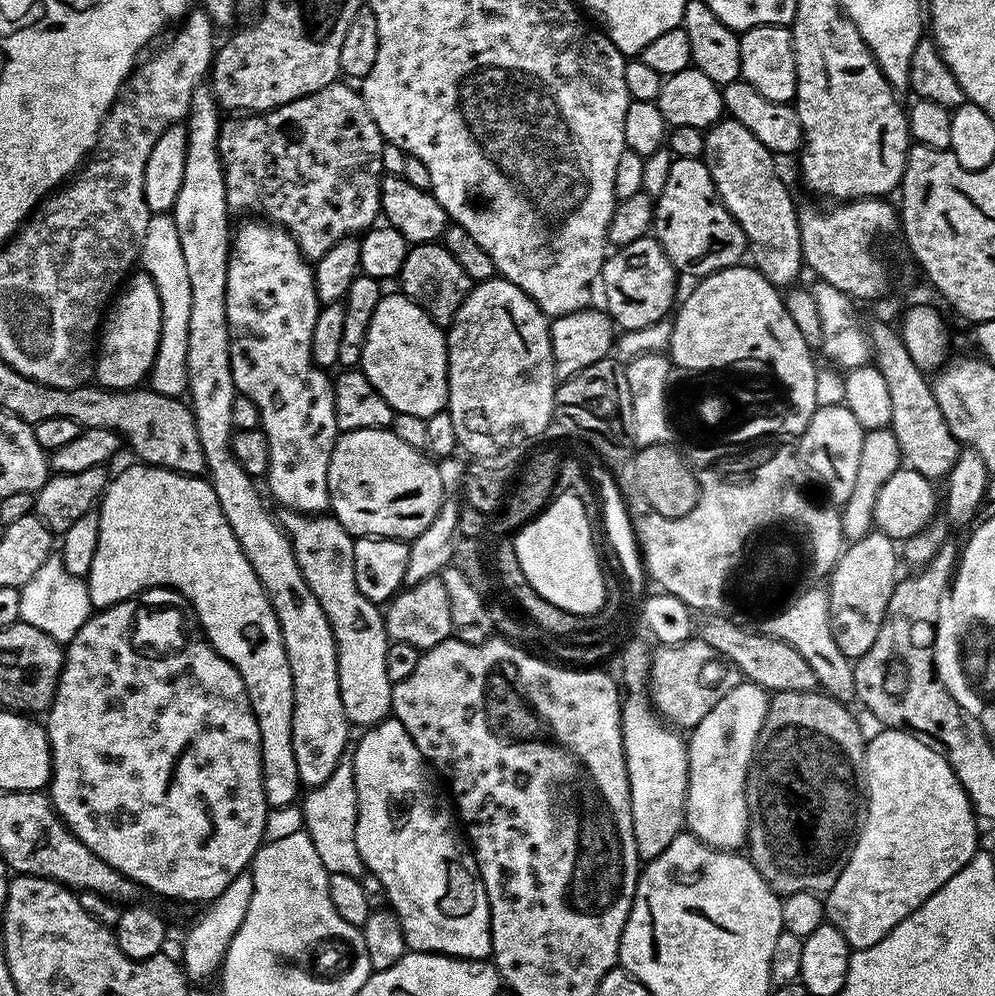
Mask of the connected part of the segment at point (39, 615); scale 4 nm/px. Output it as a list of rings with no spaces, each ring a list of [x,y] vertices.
[[[56,554],[42,562],[42,566],[38,566],[38,571],[34,573],[34,578],[30,578],[30,582],[23,584],[19,590],[20,620],[61,642],[72,640],[94,611],[87,583],[81,577],[71,576]]]

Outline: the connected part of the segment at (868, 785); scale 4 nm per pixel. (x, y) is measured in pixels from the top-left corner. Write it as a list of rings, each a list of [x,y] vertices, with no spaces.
[[[884,728],[873,740],[871,737],[867,741],[864,750],[864,787],[866,789],[864,827],[860,830],[860,837],[856,839],[852,853],[844,862],[842,874],[838,874],[838,882],[834,882],[834,886],[826,893],[824,900],[827,923],[832,924],[840,931],[846,938],[849,949],[852,950],[874,946],[874,942],[886,938],[886,934],[890,934],[890,930],[894,930],[894,926],[898,926],[898,922],[902,922],[911,912],[918,910],[918,906],[922,906],[941,886],[950,882],[950,878],[954,878],[954,874],[958,874],[958,870],[966,867],[978,851],[978,845],[976,845],[978,817],[973,812],[972,804],[968,801],[967,794],[962,790],[954,770],[950,770],[950,766],[946,762],[946,758],[942,758],[942,754],[930,750],[930,746],[926,746],[926,742],[918,742],[918,738],[914,734],[903,732],[900,728]]]

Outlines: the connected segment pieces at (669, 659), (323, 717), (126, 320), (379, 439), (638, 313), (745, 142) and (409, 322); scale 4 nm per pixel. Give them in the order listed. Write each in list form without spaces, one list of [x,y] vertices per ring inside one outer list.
[[[693,638],[683,644],[665,644],[657,647],[650,656],[646,691],[652,707],[669,725],[680,730],[691,730],[742,682],[738,666],[730,662],[714,646],[704,640]]]
[[[207,87],[196,89],[192,99],[192,108],[186,117],[188,129],[188,149],[186,150],[186,174],[182,174],[182,190],[178,190],[178,198],[170,213],[172,221],[178,230],[178,242],[182,242],[182,259],[186,261],[186,274],[190,277],[190,334],[186,342],[186,370],[188,371],[187,399],[190,401],[192,417],[198,426],[198,438],[202,442],[204,462],[207,471],[212,471],[210,483],[218,498],[218,506],[222,506],[222,514],[226,514],[226,522],[230,522],[230,530],[234,530],[234,538],[242,546],[250,566],[258,574],[262,586],[272,603],[274,614],[280,623],[282,642],[286,650],[286,658],[290,662],[290,674],[294,682],[294,710],[292,711],[292,749],[296,774],[301,785],[316,788],[338,766],[341,756],[345,755],[348,744],[350,725],[342,710],[342,698],[338,686],[338,666],[336,665],[336,643],[330,622],[310,586],[306,586],[306,578],[302,578],[302,570],[298,570],[298,562],[294,558],[292,544],[284,531],[281,521],[268,513],[260,492],[256,489],[257,481],[234,458],[232,438],[231,412],[234,411],[234,398],[238,394],[234,374],[230,366],[230,342],[228,341],[228,319],[226,318],[226,270],[230,255],[230,228],[228,232],[228,216],[230,209],[226,198],[224,185],[224,167],[220,164],[220,151],[216,144],[220,141],[220,125],[222,112],[215,96]]]
[[[147,272],[131,273],[119,296],[103,321],[93,363],[97,385],[113,391],[137,387],[149,375],[161,332],[161,299]]]
[[[386,428],[370,430],[354,430],[340,432],[336,437],[336,445],[330,454],[330,470],[328,471],[328,489],[330,490],[330,512],[336,521],[343,526],[353,538],[362,536],[385,536],[391,540],[410,542],[430,522],[434,522],[446,499],[444,480],[436,469],[437,461],[414,446],[406,446],[402,438],[398,438]]]
[[[651,235],[621,244],[607,257],[600,272],[599,283],[604,284],[604,304],[609,316],[621,329],[633,332],[651,324],[659,324],[673,311],[677,303],[678,273],[668,260],[662,246]]]
[[[722,118],[717,124],[704,132],[704,165],[710,170],[710,178],[716,184],[720,200],[728,207],[728,212],[742,226],[744,236],[748,239],[747,251],[750,253],[751,263],[756,271],[761,272],[765,278],[778,290],[787,289],[795,285],[800,276],[800,268],[805,267],[800,241],[800,217],[798,215],[797,201],[792,201],[780,172],[776,169],[774,154],[742,122],[731,118]]]
[[[397,294],[397,296],[381,295],[378,310],[374,310],[374,318],[370,318],[370,330],[366,334],[359,367],[374,386],[374,390],[378,390],[378,394],[382,394],[382,398],[386,398],[393,413],[418,414],[427,418],[445,411],[448,403],[448,342],[446,332],[441,325],[435,324],[407,296],[403,294]]]

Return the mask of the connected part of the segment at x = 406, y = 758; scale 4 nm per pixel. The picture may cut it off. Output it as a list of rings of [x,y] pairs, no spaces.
[[[395,718],[382,721],[367,729],[368,744],[360,744],[354,751],[356,762],[356,805],[358,818],[356,819],[356,841],[358,850],[364,859],[364,867],[373,876],[377,876],[386,890],[391,907],[400,918],[400,925],[404,931],[404,943],[409,949],[417,952],[439,952],[445,956],[459,956],[462,960],[488,960],[492,955],[492,922],[488,915],[488,896],[484,893],[484,884],[480,880],[480,873],[476,871],[476,858],[472,855],[471,847],[462,835],[461,825],[458,823],[454,804],[446,795],[445,789],[432,781],[433,769],[423,754],[414,746],[414,738],[406,734],[406,726]]]

